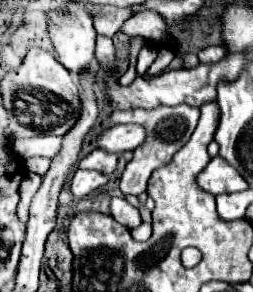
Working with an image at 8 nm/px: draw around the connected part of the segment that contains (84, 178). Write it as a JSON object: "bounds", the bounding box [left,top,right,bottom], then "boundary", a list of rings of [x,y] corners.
{"bounds":[70,169,108,199],"boundary":[[[78,169],[78,171],[74,173],[74,179],[70,181],[70,191],[72,191],[74,197],[82,199],[82,197],[86,197],[88,193],[92,193],[94,189],[106,185],[106,181],[108,181],[108,177],[102,175],[102,173],[90,173],[90,171]]]}

